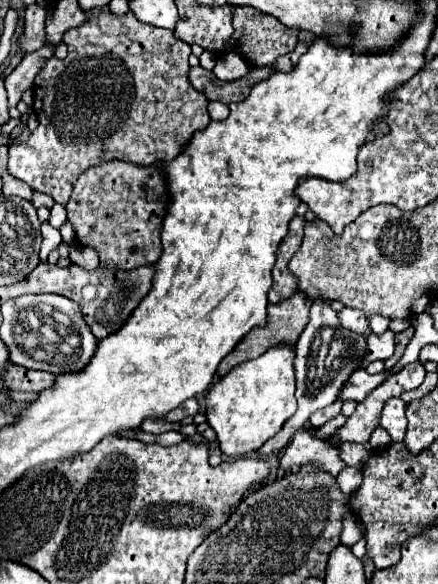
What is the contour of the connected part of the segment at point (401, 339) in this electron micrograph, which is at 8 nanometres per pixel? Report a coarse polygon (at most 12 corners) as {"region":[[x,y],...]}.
{"region":[[413,328],[395,334],[395,354],[385,360],[393,368],[413,336]]}

